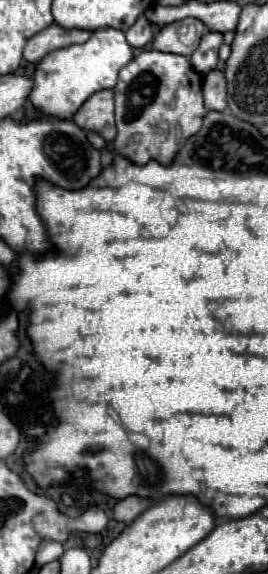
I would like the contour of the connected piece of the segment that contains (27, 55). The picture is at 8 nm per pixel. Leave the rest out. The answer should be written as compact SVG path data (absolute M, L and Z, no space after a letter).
M52 23L44 31L40 31L28 39L28 43L24 47L24 59L30 63L38 63L38 61L42 61L44 55L48 55L56 49L74 45L74 43L84 43L84 41L88 41L88 37L90 37L90 31L64 29L58 23Z

